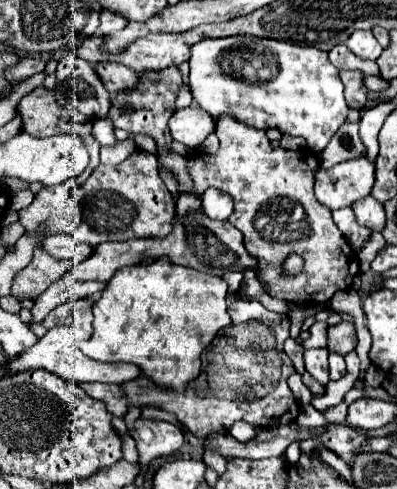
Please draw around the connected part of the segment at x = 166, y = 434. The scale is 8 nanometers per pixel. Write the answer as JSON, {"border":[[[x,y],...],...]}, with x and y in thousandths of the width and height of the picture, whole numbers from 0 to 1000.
{"border":[[[348,855],[327,888],[343,900],[353,945],[363,953],[383,937],[438,928],[463,904],[463,888],[438,867],[413,863],[413,859]]]}

